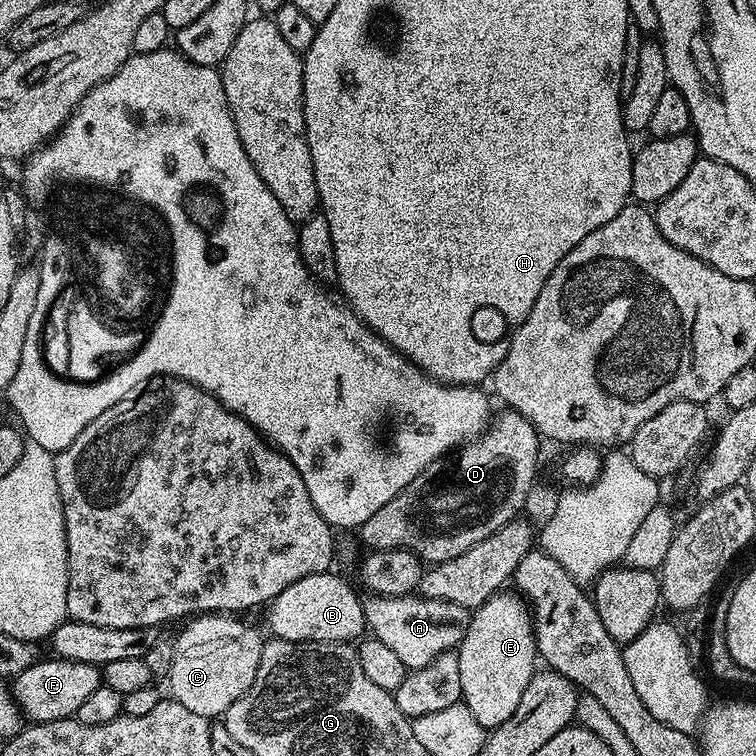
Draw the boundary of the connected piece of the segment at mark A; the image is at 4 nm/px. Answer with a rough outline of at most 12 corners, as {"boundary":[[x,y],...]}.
{"boundary":[[428,596],[364,600],[364,623],[408,667],[458,649],[469,609]]}

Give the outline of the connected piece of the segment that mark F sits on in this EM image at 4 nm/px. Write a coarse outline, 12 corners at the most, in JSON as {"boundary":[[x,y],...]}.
{"boundary":[[37,659],[10,684],[32,724],[75,717],[102,683],[90,662]]}

